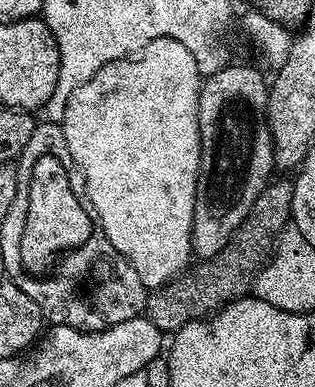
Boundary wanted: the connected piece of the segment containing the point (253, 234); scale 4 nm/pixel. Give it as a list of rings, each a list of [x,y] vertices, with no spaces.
[[[280,176],[269,181],[268,189],[264,190],[258,200],[250,208],[246,220],[232,234],[231,240],[213,258],[205,258],[191,269],[173,278],[166,286],[151,291],[148,295],[146,317],[159,330],[175,332],[188,322],[198,318],[206,318],[223,310],[230,302],[245,297],[253,289],[256,275],[270,255],[276,249],[276,240],[289,225],[292,216],[292,182]]]

